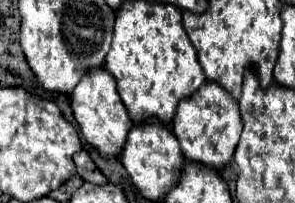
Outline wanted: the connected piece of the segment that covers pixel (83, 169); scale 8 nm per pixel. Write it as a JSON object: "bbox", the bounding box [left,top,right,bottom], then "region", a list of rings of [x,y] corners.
{"bbox":[75,151,109,185],"region":[[[87,151],[77,153],[77,157],[75,157],[75,165],[77,165],[77,173],[79,173],[79,177],[83,177],[83,181],[97,183],[97,185],[105,185],[105,183],[109,183],[109,179],[99,171],[99,167],[93,163],[93,159],[89,157]]]}

